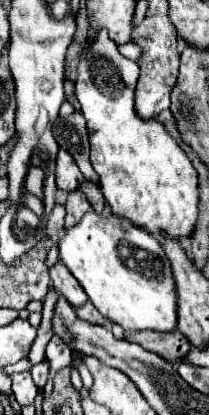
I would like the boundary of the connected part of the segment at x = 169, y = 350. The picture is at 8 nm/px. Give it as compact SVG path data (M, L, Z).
M124 331L126 341L134 341L142 345L146 351L158 353L170 363L180 363L182 357L188 355L190 343L184 339L180 331L170 331L170 333L158 333L158 331Z

